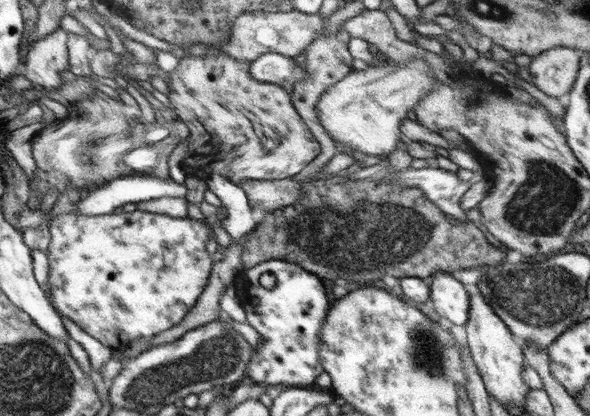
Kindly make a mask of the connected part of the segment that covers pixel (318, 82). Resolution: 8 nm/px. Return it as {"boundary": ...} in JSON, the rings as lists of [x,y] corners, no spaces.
{"boundary":[[[341,24],[341,29],[337,32],[337,34],[326,38],[322,31],[322,33],[320,33],[306,49],[306,68],[308,69],[308,77],[299,83],[293,84],[294,89],[290,94],[291,103],[295,107],[303,122],[306,124],[307,128],[319,143],[321,153],[312,163],[309,163],[297,177],[291,177],[291,180],[298,179],[301,182],[307,181],[308,178],[315,176],[316,173],[319,173],[319,171],[321,171],[321,167],[327,165],[333,157],[339,154],[338,147],[329,135],[327,135],[327,132],[323,129],[323,126],[319,123],[316,107],[317,101],[319,101],[319,96],[323,95],[323,93],[327,90],[327,87],[337,83],[340,79],[343,79],[346,75],[349,75],[354,71],[351,64],[353,58],[347,49],[347,44],[350,38],[350,35],[342,28]]]}

